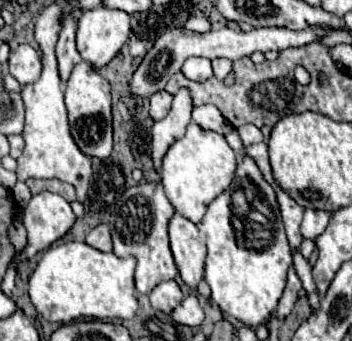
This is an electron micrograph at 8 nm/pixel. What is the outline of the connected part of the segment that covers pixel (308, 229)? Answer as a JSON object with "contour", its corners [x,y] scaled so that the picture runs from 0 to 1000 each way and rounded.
{"contour":[[[866,616],[861,651],[855,651],[861,698],[901,704],[923,680],[935,645],[940,645],[940,628],[923,616]]]}

